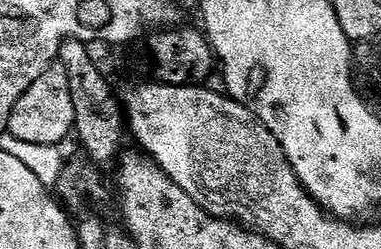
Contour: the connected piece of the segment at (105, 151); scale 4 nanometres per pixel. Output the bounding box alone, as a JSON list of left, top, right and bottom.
[58,40,125,165]

